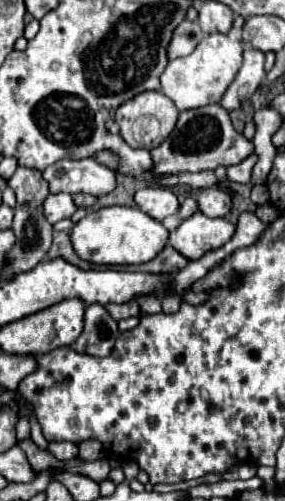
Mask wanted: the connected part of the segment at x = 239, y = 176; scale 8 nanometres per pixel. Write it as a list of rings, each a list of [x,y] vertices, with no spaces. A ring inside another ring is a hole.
[[[250,155],[242,163],[228,167],[228,181],[234,181],[234,183],[250,183],[250,173],[252,173],[254,163],[256,163],[256,155]]]

